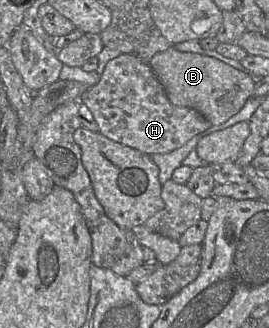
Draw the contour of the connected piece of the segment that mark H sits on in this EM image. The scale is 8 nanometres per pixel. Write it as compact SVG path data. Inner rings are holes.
M130 54L110 60L99 82L81 96L92 112L100 133L145 154L165 154L186 144L212 125L197 110L173 105L149 64Z

